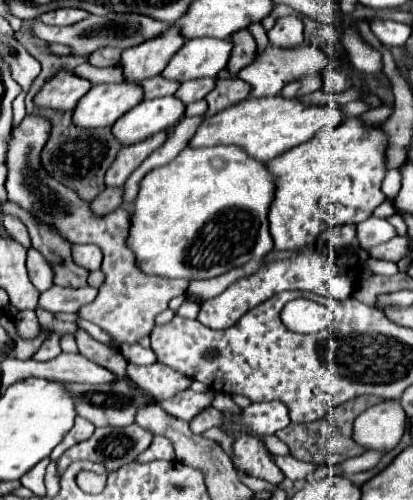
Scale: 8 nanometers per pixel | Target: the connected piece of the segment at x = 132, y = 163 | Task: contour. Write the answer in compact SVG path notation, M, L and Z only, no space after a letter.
M159 131L151 135L149 139L121 147L121 151L117 153L117 159L113 161L113 165L109 167L105 175L105 185L121 187L127 181L127 177L143 163L143 159L147 159L159 145L163 145L165 139L167 139L167 131Z

